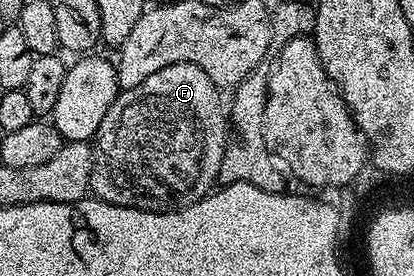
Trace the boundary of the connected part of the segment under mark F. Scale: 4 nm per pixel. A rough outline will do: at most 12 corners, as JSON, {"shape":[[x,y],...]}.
{"shape":[[175,63],[121,89],[98,201],[172,213],[213,188],[222,90]]}

